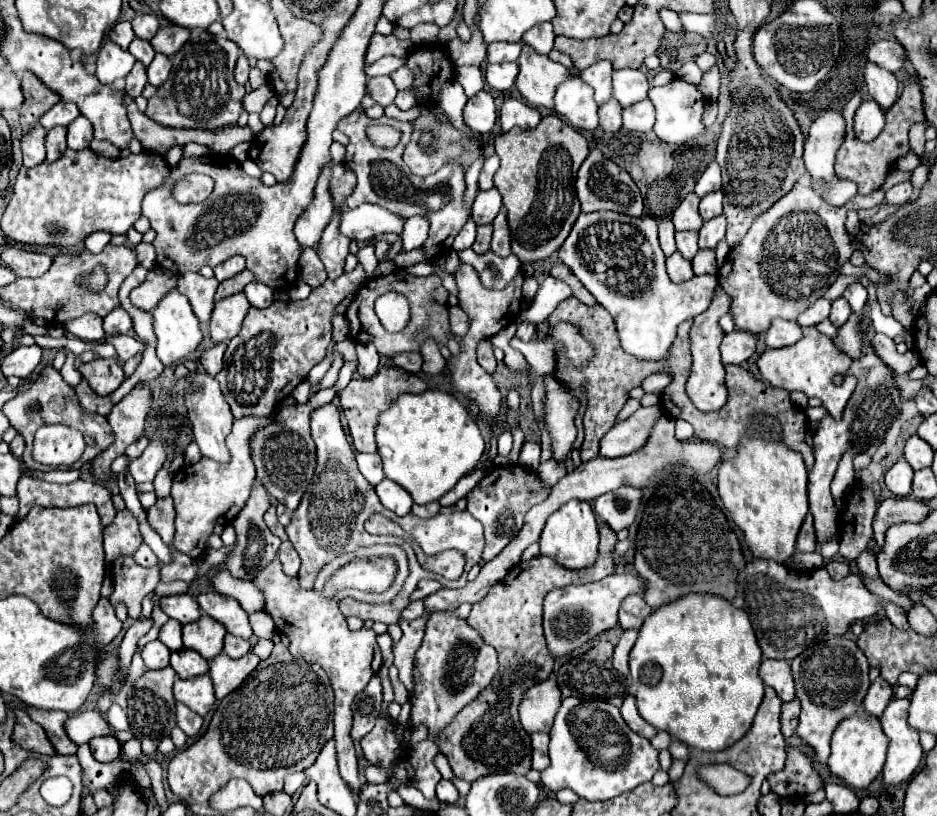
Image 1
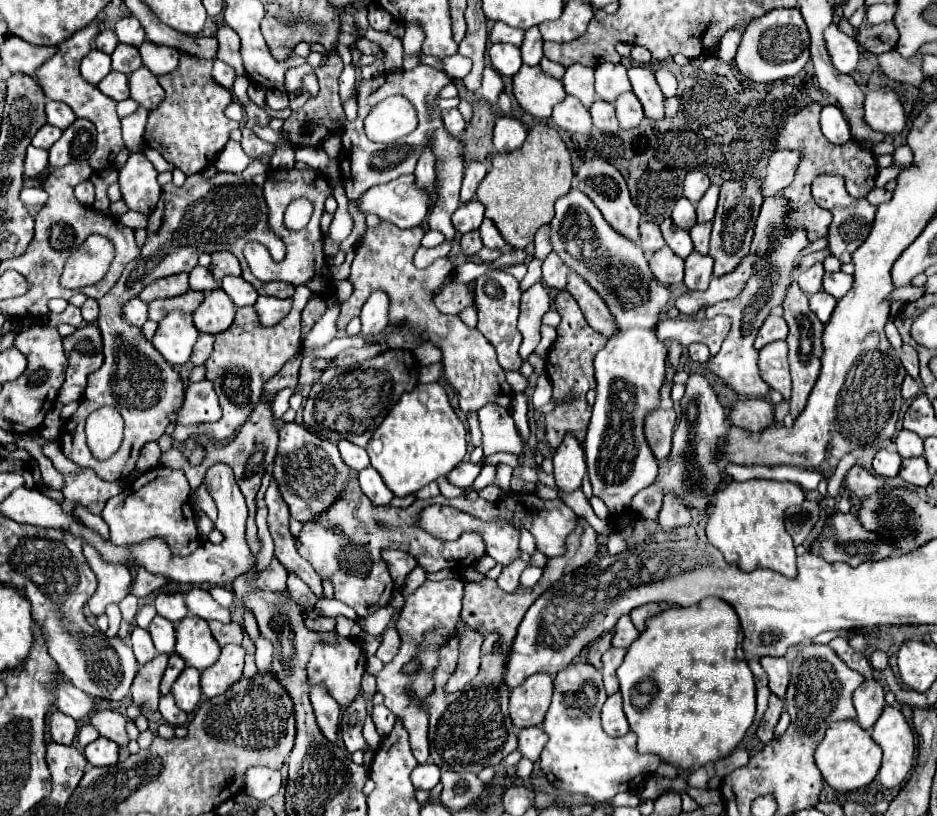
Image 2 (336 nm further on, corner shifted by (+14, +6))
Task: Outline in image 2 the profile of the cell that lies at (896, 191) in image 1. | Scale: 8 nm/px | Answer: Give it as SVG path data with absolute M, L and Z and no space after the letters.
M873 188L873 190L867 194L867 200L869 200L873 206L879 206L879 204L891 200L891 192L887 192L885 188Z

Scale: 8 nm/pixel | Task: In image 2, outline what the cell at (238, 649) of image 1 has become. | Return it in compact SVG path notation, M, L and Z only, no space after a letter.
M209 622L209 628L211 628L211 634L213 638L217 640L219 646L225 646L225 644L241 644L241 638L243 638L243 628L235 622Z

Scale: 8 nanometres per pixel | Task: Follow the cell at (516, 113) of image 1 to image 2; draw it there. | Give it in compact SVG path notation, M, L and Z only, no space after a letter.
M509 116L497 118L495 132L493 132L493 144L499 154L519 150L523 146L525 138L527 138L527 130L521 120L509 118Z

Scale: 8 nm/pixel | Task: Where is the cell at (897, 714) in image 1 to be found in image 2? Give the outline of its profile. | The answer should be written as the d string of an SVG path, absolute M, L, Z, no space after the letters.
M887 706L877 724L873 726L871 736L883 750L883 764L877 774L877 780L885 788L899 786L913 768L915 752L913 732L901 710Z

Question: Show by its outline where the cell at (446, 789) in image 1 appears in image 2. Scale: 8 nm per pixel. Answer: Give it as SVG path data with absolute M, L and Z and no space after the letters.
M419 764L411 772L411 782L417 790L431 790L439 784L439 768L435 764Z

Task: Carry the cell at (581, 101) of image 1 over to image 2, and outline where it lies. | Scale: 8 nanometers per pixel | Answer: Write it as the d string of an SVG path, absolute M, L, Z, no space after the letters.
M567 96L561 104L553 108L553 122L571 134L589 134L593 130L591 114L581 102L573 96Z

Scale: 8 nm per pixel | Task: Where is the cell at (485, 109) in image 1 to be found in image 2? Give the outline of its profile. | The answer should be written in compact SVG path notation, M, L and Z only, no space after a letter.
M443 110L441 120L443 120L445 130L451 136L459 136L463 132L463 128L465 128L465 122L463 122L463 116L461 116L459 110Z

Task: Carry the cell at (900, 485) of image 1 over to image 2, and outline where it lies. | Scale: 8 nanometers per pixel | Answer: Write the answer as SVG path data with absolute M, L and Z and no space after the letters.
M879 450L873 458L873 468L879 476L897 476L899 468L901 468L901 456L897 452L889 452L889 450Z

